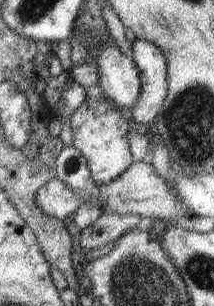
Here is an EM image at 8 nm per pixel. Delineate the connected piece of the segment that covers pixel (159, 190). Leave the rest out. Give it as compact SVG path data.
M144 161L144 162L138 162L138 163L132 163L132 165L130 165L130 167L128 167L128 169L126 169L126 171L124 171L124 173L122 173L122 175L118 176L116 178L116 181L112 181L112 183L110 183L110 185L100 185L96 188L96 190L98 190L98 200L100 200L100 204L102 204L102 208L104 213L106 214L118 214L118 215L124 215L125 213L131 213L132 215L139 215L140 217L144 218L144 217L151 217L153 218L156 222L158 221L171 221L173 222L174 219L178 218L179 216L183 216L183 215L192 215L192 213L189 212L189 214L185 214L187 207L185 206L185 202L182 199L177 199L172 195L171 189L169 188L168 183L166 183L166 181L164 181L164 178L160 175L158 175L158 173L155 171L155 168L151 165L150 161Z

